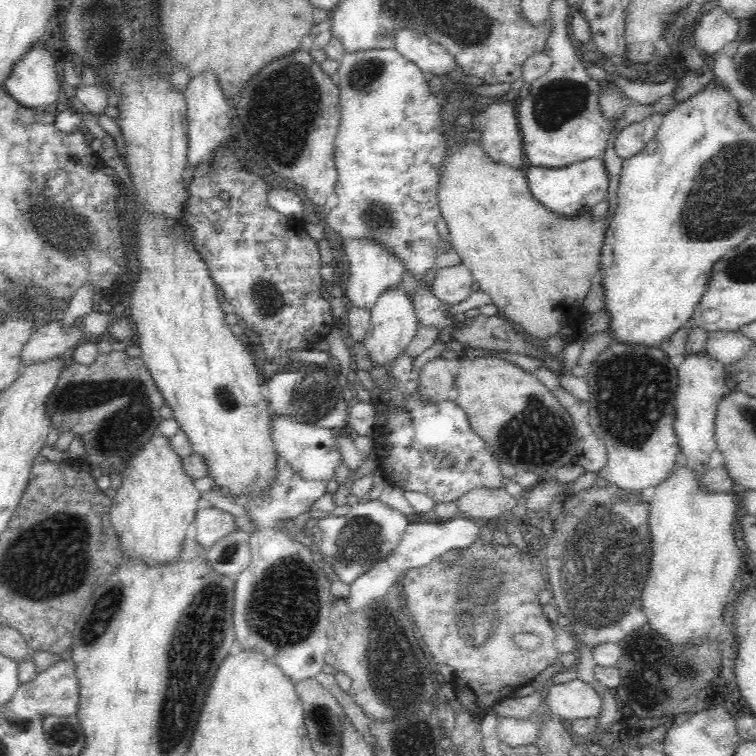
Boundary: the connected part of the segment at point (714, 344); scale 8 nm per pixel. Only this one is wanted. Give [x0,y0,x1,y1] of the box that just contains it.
[705,330,753,365]

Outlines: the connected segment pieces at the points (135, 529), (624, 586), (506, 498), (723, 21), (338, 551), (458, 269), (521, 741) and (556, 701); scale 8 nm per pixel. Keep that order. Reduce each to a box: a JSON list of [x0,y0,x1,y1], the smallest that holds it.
[[110,430,200,564],[543,483,653,647],[455,487,518,521],[692,6,740,58],[317,498,410,586],[431,264,473,307],[497,716,539,746],[544,678,603,720]]

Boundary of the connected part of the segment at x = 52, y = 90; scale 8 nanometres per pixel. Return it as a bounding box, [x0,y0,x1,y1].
[3,37,60,110]

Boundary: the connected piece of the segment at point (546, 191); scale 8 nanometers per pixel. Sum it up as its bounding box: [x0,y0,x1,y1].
[524,158,608,216]

